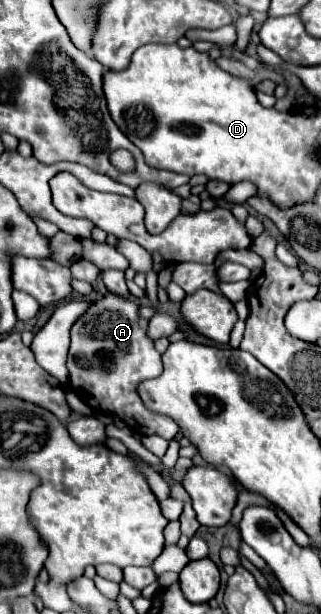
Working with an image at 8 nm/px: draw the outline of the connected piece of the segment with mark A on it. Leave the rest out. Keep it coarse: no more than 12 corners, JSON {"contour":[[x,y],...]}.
{"contour":[[116,294],[90,300],[70,330],[72,390],[134,434],[172,440],[136,384],[160,354]]}

